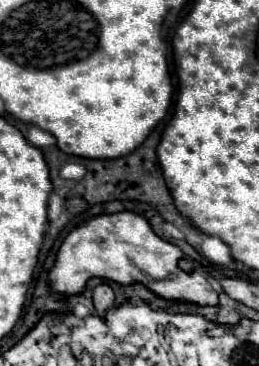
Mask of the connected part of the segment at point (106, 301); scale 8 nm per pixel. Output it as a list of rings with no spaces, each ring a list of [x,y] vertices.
[[[99,284],[93,290],[93,304],[95,304],[95,312],[103,318],[107,314],[109,308],[115,306],[115,294],[107,284]]]

